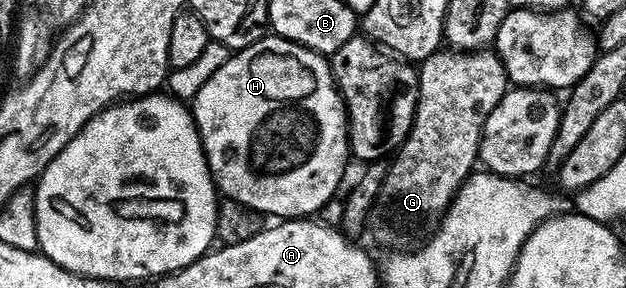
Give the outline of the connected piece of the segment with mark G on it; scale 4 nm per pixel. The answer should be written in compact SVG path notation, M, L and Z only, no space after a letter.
M440 48L417 66L417 101L411 131L387 166L387 174L371 209L369 234L379 246L388 246L391 252L411 252L428 236L435 233L443 215L451 207L463 181L471 177L477 166L479 141L486 118L509 89L507 73L499 55L490 49L474 52L456 52Z

